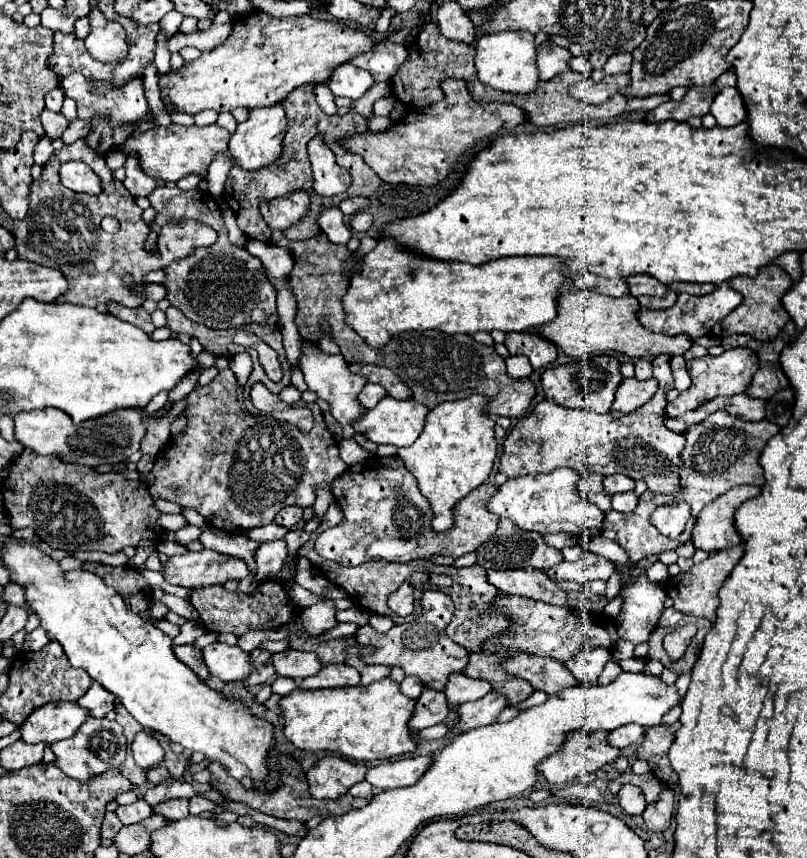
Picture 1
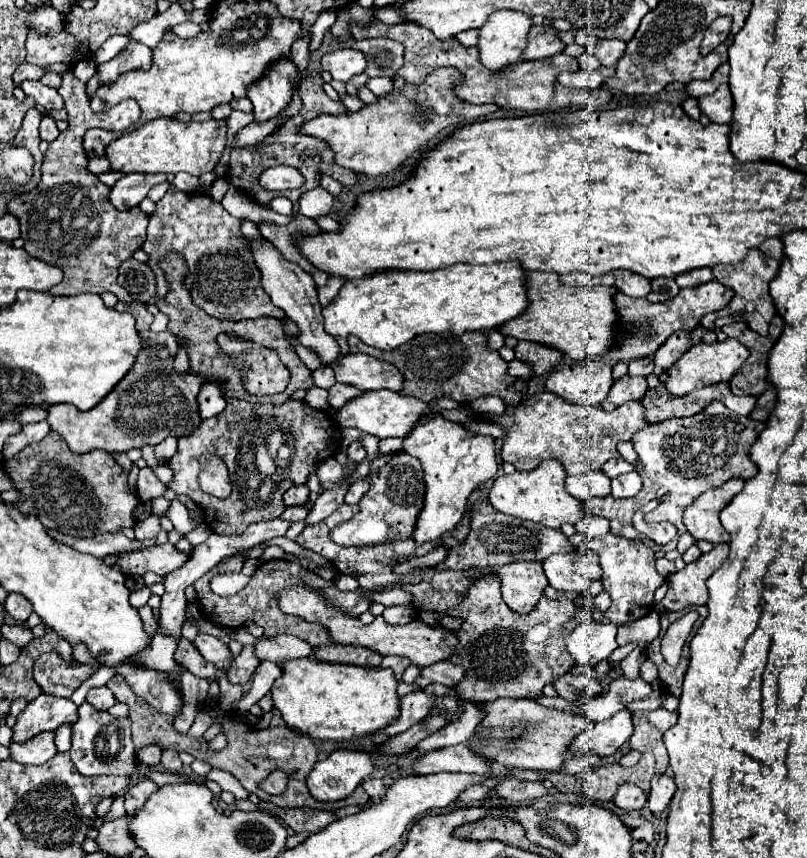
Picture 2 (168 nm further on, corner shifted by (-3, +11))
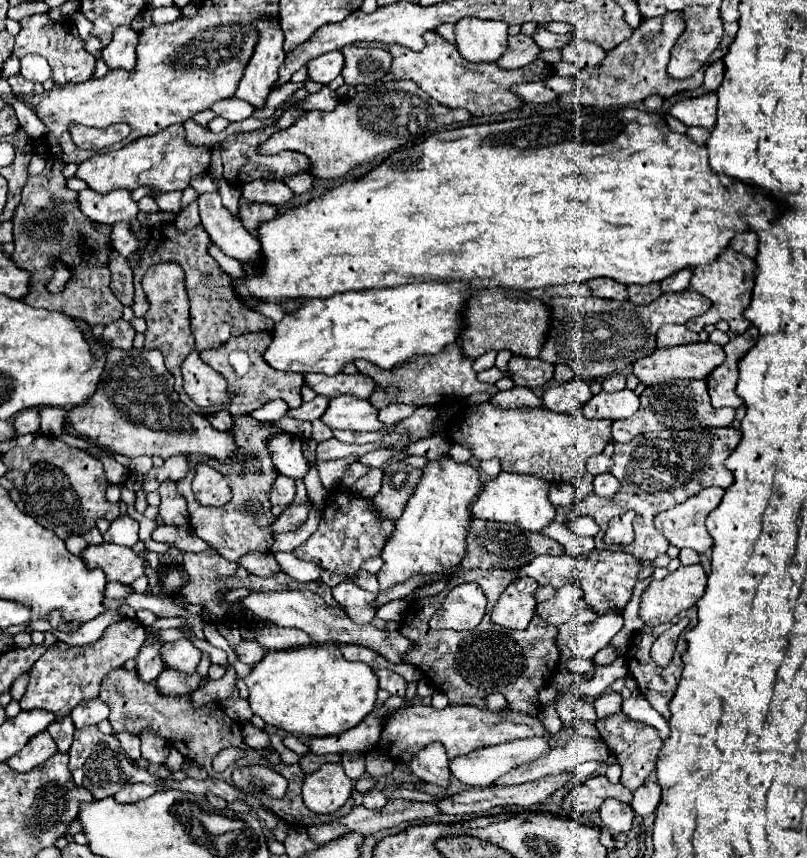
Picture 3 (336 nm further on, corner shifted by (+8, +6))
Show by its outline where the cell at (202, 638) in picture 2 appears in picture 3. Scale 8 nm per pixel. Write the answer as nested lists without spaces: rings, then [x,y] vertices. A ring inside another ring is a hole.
[[[176,640],[176,642],[166,642],[162,646],[162,660],[166,668],[174,668],[186,674],[192,674],[202,658],[202,652],[188,640]]]

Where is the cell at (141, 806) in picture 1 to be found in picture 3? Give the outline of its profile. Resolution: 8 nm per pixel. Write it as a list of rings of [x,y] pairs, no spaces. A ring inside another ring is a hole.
[[[132,784],[128,788],[122,788],[120,792],[116,792],[114,800],[120,802],[120,804],[132,804],[132,802],[138,802],[138,800],[144,800],[148,796],[152,796],[158,788],[154,786],[148,786],[148,784]]]

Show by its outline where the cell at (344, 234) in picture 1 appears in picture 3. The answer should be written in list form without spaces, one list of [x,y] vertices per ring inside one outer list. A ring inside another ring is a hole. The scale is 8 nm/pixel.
[[[254,180],[242,186],[242,198],[248,202],[268,202],[274,206],[282,206],[294,198],[294,192],[284,182]]]

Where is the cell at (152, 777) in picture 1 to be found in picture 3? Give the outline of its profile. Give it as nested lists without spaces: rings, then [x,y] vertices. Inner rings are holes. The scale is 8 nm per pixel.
[[[122,732],[122,734],[116,734],[116,738],[120,740],[120,744],[122,744],[122,748],[124,748],[124,752],[128,754],[130,760],[138,762],[138,760],[142,758],[142,756],[140,756],[140,738],[138,738],[138,736]]]

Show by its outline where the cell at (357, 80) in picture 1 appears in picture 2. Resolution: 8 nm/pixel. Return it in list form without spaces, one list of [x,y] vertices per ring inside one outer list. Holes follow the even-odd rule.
[[[343,47],[343,49],[337,49],[337,51],[323,55],[321,65],[323,65],[325,71],[329,71],[333,75],[333,79],[349,81],[353,75],[365,71],[367,61],[365,61],[361,51]]]

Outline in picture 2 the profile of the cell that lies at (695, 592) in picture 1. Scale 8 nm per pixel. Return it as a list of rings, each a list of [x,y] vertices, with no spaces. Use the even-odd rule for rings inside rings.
[[[715,545],[709,553],[701,555],[697,561],[685,565],[685,569],[667,578],[669,591],[661,605],[667,611],[683,611],[687,607],[697,607],[707,603],[705,581],[723,565],[729,555],[729,547]]]

